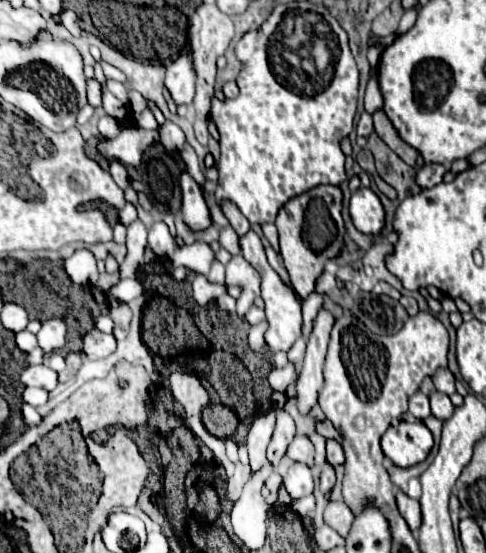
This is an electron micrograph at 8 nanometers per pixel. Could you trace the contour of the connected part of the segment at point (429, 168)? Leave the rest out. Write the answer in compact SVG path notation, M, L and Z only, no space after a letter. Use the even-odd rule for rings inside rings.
M424 164L424 166L416 172L414 180L416 180L416 184L418 184L420 188L432 188L432 186L436 186L436 184L442 182L444 172L446 172L446 168L444 168L442 164Z

